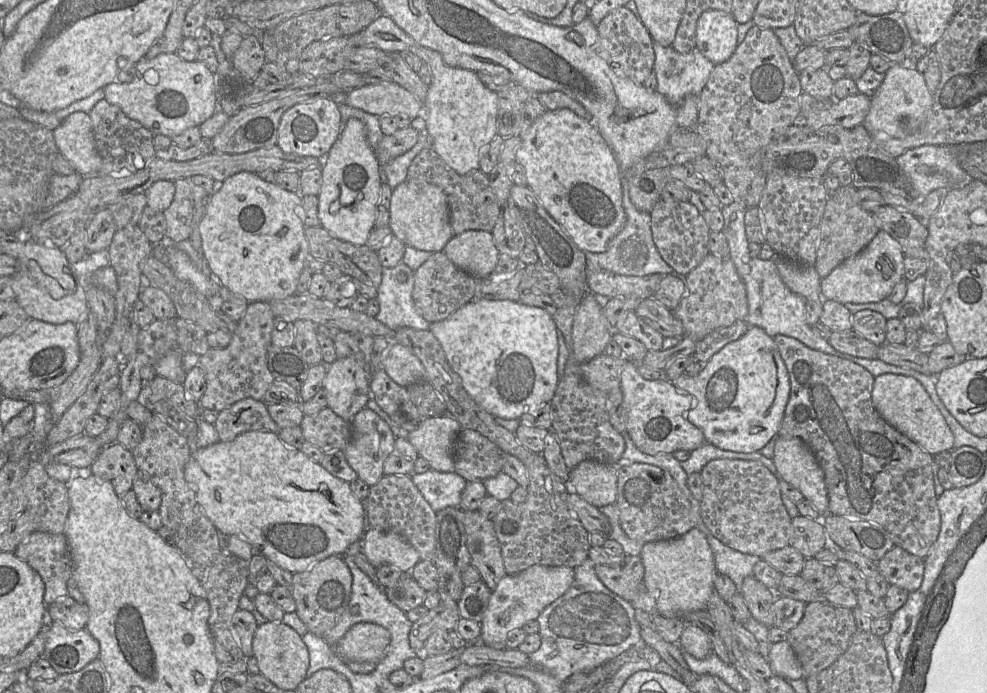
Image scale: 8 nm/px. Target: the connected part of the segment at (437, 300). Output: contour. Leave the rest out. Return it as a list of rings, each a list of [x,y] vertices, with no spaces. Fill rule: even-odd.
[[[444,252],[433,253],[414,271],[414,308],[430,324],[445,320],[473,299],[480,281],[458,268]]]

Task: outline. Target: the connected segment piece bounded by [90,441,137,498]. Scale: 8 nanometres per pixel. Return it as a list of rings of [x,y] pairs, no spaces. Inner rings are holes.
[[[116,441],[104,447],[90,466],[91,475],[109,481],[119,498],[132,489],[136,472],[131,451]]]

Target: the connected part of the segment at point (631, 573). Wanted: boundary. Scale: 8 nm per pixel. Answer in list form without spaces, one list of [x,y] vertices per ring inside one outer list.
[[[626,555],[620,568],[595,565],[595,572],[612,592],[631,602],[643,587],[644,566],[640,555]]]

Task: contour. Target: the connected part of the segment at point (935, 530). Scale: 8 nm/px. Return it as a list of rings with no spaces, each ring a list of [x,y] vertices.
[[[775,335],[775,344],[790,381],[789,400],[777,436],[799,438],[814,453],[824,472],[829,513],[881,525],[895,546],[924,558],[940,531],[940,513],[932,478],[934,456],[887,423],[872,403],[875,377],[864,367],[806,346],[796,338]]]

